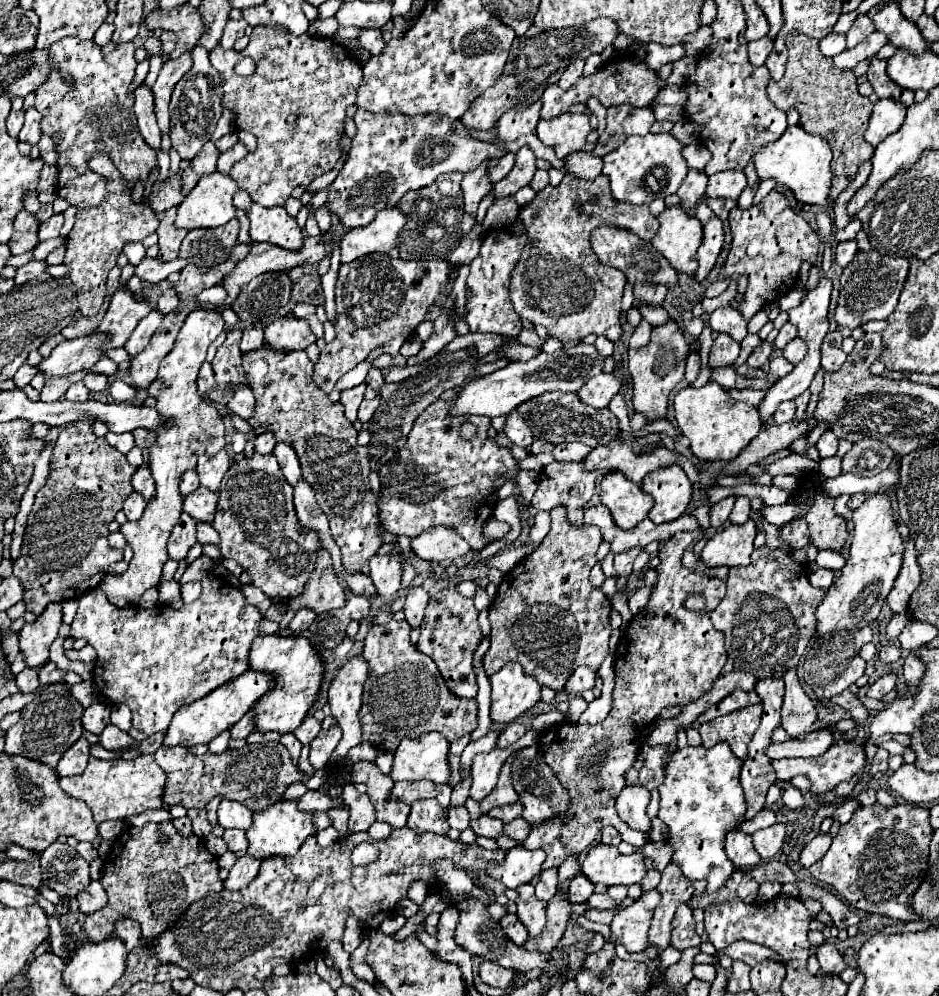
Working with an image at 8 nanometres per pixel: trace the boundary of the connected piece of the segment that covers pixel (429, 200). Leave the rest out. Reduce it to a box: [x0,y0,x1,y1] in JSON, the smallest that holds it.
[396,173,464,259]

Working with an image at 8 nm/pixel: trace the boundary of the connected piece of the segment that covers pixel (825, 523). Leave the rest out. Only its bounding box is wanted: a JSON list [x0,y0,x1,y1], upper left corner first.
[802,497,848,551]

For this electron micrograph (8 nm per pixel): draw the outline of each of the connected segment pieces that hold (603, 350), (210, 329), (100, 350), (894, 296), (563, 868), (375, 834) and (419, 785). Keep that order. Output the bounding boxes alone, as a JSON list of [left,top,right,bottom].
[[594,336,614,357],[98,309,226,607],[38,333,108,377],[836,251,908,329],[558,857,580,883],[368,823,392,841],[392,781,436,805]]

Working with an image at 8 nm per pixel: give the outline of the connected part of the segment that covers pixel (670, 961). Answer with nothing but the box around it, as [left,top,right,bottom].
[660,947,680,967]

